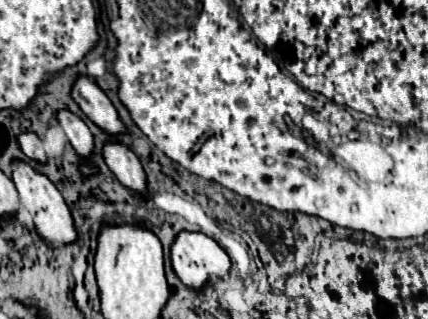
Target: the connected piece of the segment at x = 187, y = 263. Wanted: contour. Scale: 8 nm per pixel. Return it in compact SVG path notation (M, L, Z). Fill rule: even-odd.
M189 231L177 235L171 247L171 261L177 277L193 291L203 291L207 283L227 277L231 269L231 259L215 239Z

